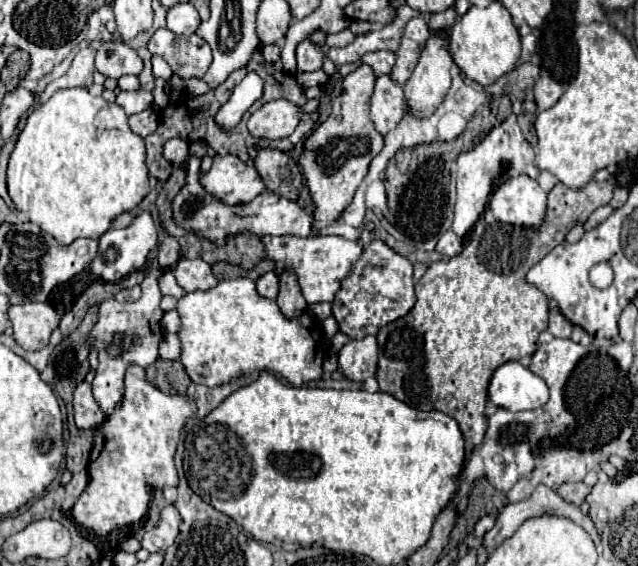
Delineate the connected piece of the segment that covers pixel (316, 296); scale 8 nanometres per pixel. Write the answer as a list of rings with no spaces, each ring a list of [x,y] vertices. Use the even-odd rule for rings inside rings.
[[[281,235],[281,237],[263,237],[265,245],[265,259],[275,263],[275,273],[281,275],[283,271],[295,273],[301,293],[309,305],[313,303],[323,303],[323,301],[333,301],[335,293],[341,287],[343,277],[349,273],[353,263],[363,251],[363,245],[359,241],[349,241],[343,237],[293,237],[293,235]]]

